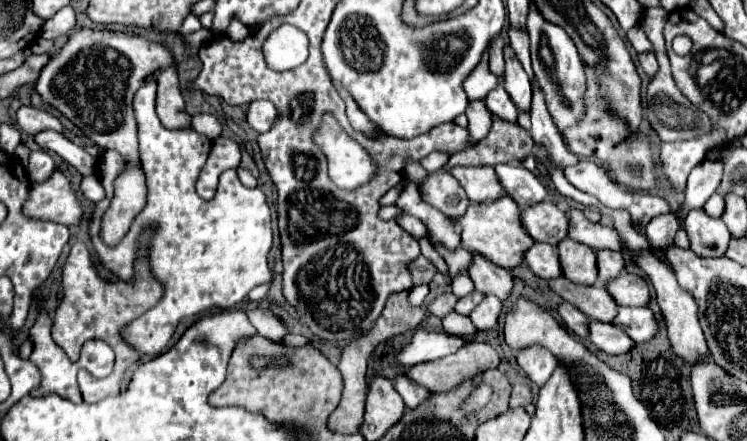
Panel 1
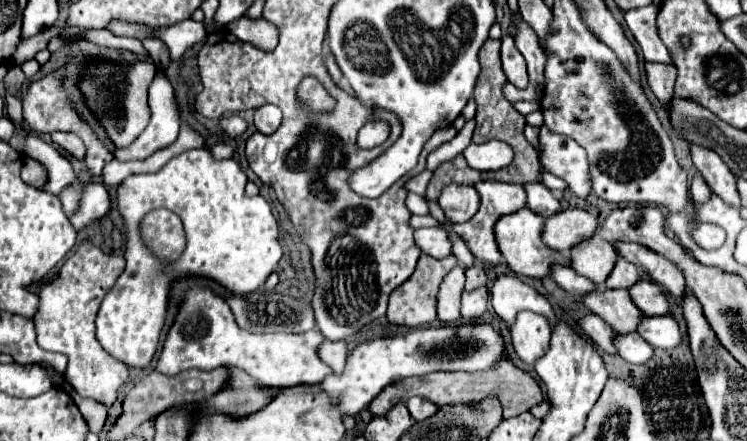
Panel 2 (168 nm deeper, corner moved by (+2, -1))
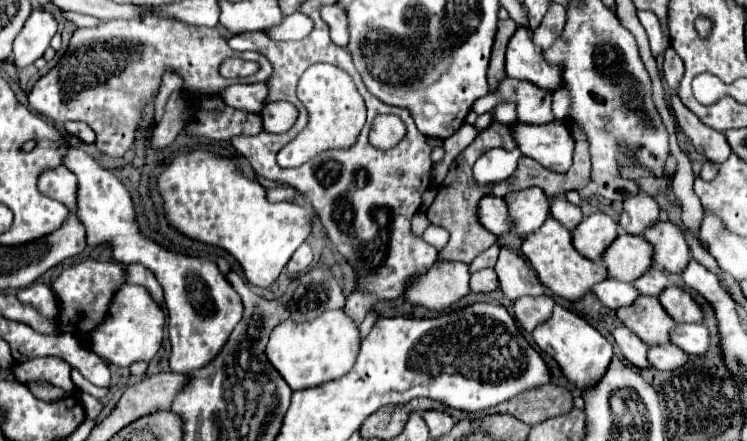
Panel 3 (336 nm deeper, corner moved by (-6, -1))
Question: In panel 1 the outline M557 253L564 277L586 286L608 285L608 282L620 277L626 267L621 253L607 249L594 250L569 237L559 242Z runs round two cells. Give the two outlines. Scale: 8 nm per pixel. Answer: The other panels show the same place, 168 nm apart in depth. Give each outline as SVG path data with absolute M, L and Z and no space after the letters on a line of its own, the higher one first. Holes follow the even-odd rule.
M572 238L559 242L557 253L563 268L564 277L573 283L586 286L598 281L597 253L592 247Z
M596 250L598 265L597 284L608 285L613 279L624 273L626 263L621 253L612 250Z

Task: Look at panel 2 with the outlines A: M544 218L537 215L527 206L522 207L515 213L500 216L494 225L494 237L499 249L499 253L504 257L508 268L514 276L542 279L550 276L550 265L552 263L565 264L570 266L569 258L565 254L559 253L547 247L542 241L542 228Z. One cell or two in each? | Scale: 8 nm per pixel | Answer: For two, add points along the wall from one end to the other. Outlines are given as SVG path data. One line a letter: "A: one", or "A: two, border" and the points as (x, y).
A: one

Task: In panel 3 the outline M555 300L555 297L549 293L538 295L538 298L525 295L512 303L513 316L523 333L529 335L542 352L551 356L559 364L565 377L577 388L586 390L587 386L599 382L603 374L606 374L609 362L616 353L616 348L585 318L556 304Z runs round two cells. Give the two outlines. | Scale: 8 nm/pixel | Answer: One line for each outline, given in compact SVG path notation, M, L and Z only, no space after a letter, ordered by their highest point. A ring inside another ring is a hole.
M546 293L535 296L525 295L518 298L513 304L514 318L516 318L523 333L530 335L539 324L546 322L551 318L551 312L554 310L555 297Z
M558 304L554 305L551 318L539 324L529 337L534 340L542 352L551 356L559 364L565 377L581 390L586 390L587 386L592 386L595 382L599 382L599 379L602 379L613 354L616 353L612 342L605 339L595 326L572 310Z

